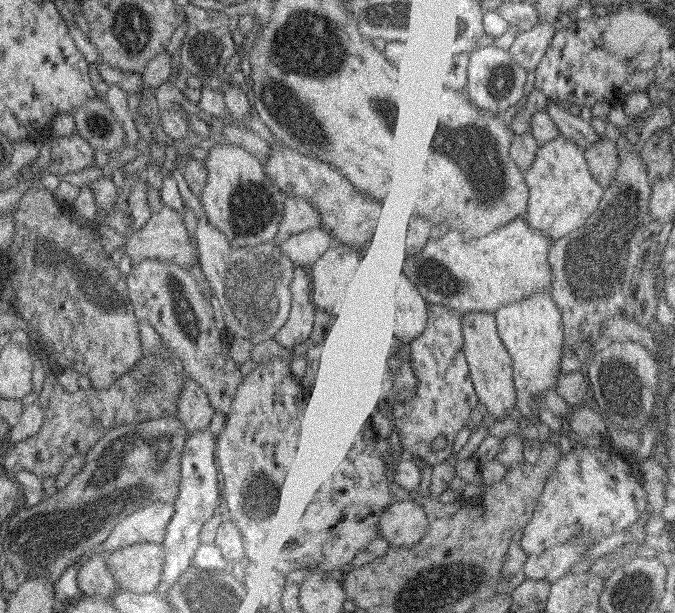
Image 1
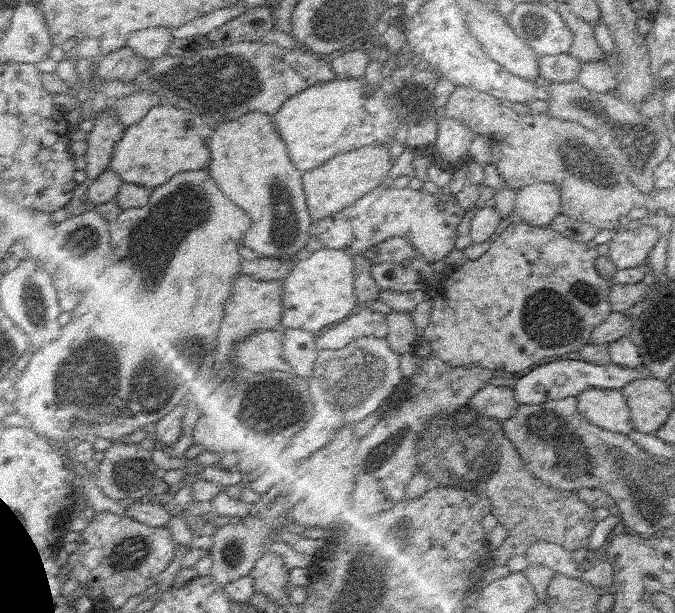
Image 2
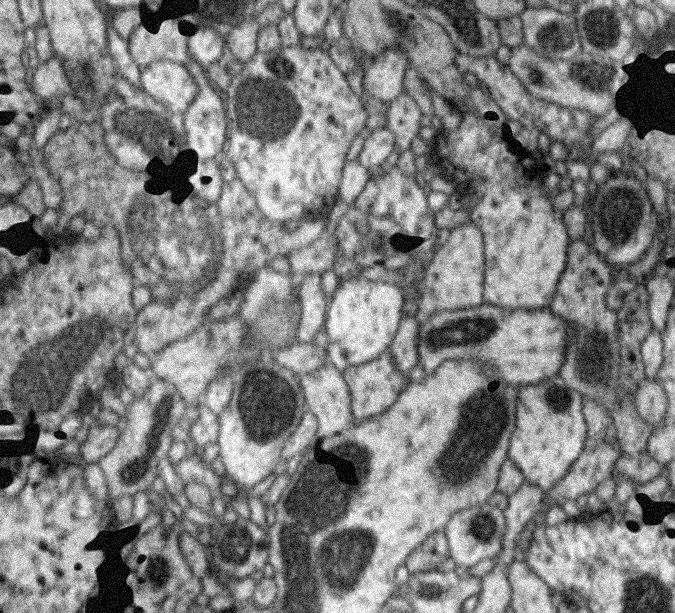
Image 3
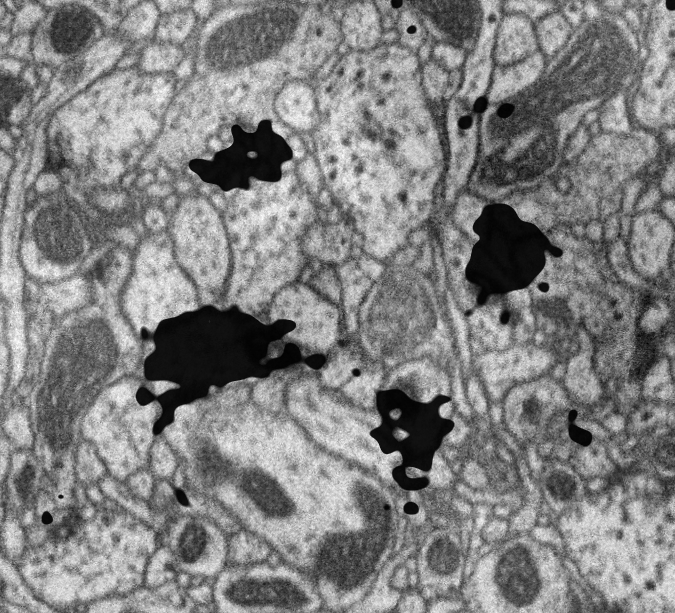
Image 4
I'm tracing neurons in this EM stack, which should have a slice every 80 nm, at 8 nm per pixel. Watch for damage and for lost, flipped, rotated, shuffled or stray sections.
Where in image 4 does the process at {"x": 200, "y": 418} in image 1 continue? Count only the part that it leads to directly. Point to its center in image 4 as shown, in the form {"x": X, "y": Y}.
{"x": 471, "y": 214}

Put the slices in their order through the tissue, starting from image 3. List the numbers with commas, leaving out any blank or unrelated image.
3, 2, 1, 4

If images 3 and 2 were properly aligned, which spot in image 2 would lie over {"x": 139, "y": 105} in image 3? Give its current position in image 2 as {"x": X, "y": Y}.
{"x": 593, "y": 441}

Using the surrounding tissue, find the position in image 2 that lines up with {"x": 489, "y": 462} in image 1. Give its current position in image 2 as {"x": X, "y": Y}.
{"x": 444, "y": 149}

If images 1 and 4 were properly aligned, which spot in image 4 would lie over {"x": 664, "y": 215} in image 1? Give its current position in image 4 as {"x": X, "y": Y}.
{"x": 19, "y": 402}

